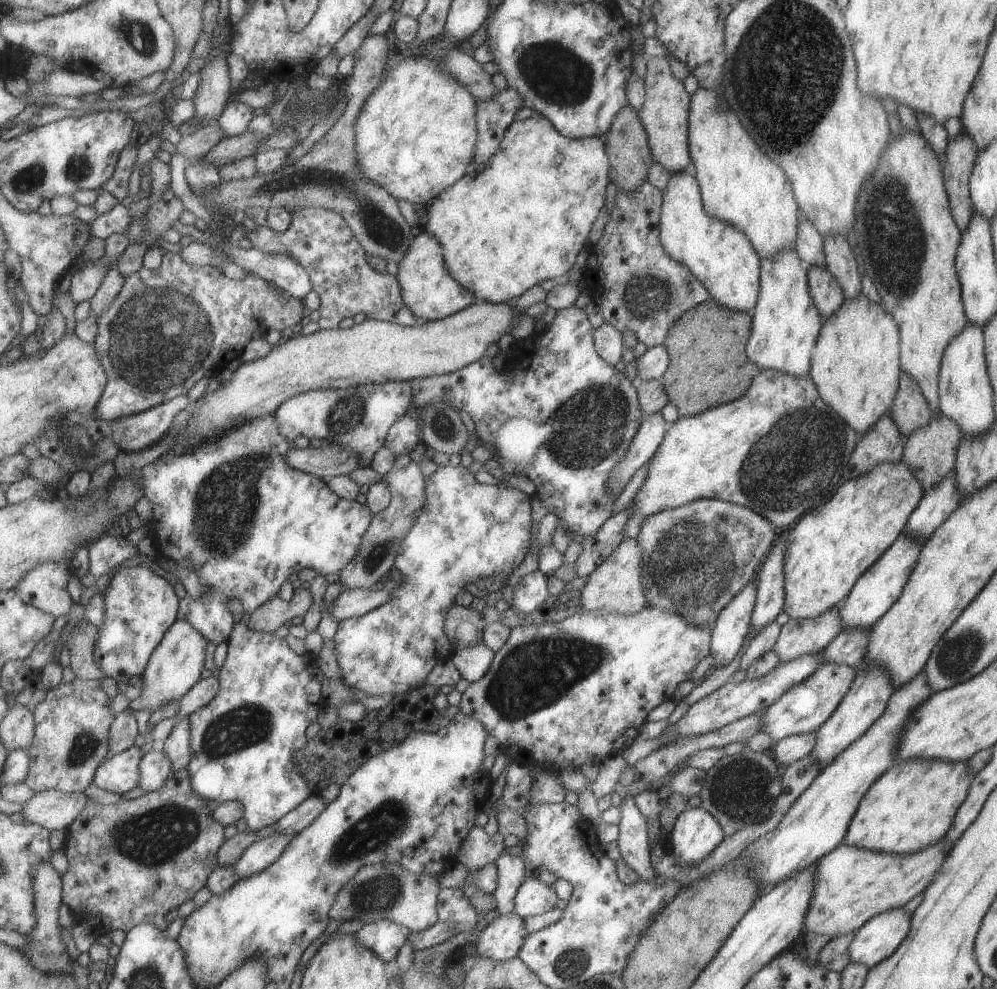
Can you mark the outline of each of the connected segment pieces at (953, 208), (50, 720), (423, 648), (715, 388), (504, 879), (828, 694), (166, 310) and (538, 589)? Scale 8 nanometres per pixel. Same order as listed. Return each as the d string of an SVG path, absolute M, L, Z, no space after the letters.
M963 130L948 138L940 163L950 213L961 233L967 228L974 212L968 180L977 155L975 143Z
M76 677L73 682L69 683L61 681L61 683L57 686L47 690L46 697L37 705L36 709L34 710L34 715L36 718L36 737L33 741L33 744L29 748L27 748L27 753L29 753L31 762L29 762L30 773L27 777L26 783L30 787L33 787L37 793L48 791L51 789L74 793L85 791L88 788L92 787L97 770L99 770L99 767L108 758L109 743L111 743L111 728L113 721L115 720L115 716L112 713L111 704L112 698L107 696L107 694L103 692L103 688L101 688L101 682L97 679L83 680L82 678Z
M446 464L443 467L439 467L426 478L424 482L424 491L426 494L425 504L422 505L421 512L418 513L418 517L414 520L409 532L402 537L401 544L399 545L392 564L400 572L401 582L389 591L390 597L381 606L366 612L364 615L351 617L338 622L333 638L336 663L342 670L342 681L349 687L352 687L355 692L359 694L365 693L369 696L381 696L381 694L389 694L389 692L395 695L397 693L409 692L421 686L425 681L425 677L429 674L431 668L433 668L434 663L437 662L437 659L439 659L439 657L446 659L451 654L449 639L445 634L443 625L447 611L455 604L455 596L457 596L461 590L465 591L464 586L466 584L475 583L482 579L490 579L491 577L508 577L511 572L521 564L521 560L525 558L525 554L529 551L529 530L531 526L530 497L523 493L523 491L509 486L504 487L501 484L487 485L485 483L479 483L473 475L467 467L463 467L460 464L455 467Z
M717 301L700 302L687 309L667 331L662 345L668 352L669 366L661 378L668 400L677 408L679 416L689 417L707 409L728 403L745 394L752 378L759 371L749 362L744 348L750 335L751 313L722 307Z
M500 854L494 860L497 869L497 888L492 892L499 914L514 912L514 896L523 880L526 867L518 856Z
M825 661L811 676L788 688L772 705L769 705L769 708L759 714L762 718L760 731L770 736L772 744L791 735L815 731L833 714L849 690L855 673L856 669L852 666Z
M173 250L167 251L163 254L163 261L158 269L152 270L143 268L139 272L129 275L126 278L125 286L119 293L119 296L117 296L113 304L97 318L98 332L95 338L95 344L100 353L102 364L108 373L108 386L99 400L100 403L97 405L94 416L99 421L109 421L111 423L114 420L130 417L134 414L139 414L153 407L162 405L178 396L188 395L189 391L207 372L212 371L215 374L220 373L226 368L229 362L233 362L233 360L237 360L237 358L241 359L248 344L251 343L257 335L264 334L268 330L281 331L283 328L287 328L287 326L296 329L297 322L299 322L301 318L303 318L303 302L289 296L284 290L273 286L269 281L263 280L255 274L250 274L250 276L246 276L245 279L227 278L219 267L208 265L201 267L191 266L183 260L179 252L177 253Z
M538 570L524 575L513 588L513 610L530 613L537 608L548 597L546 580Z

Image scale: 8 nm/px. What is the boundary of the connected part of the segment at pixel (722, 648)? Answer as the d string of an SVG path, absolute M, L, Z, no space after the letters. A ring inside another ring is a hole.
M756 580L745 585L720 610L711 627L708 656L712 667L724 667L738 653L750 626Z

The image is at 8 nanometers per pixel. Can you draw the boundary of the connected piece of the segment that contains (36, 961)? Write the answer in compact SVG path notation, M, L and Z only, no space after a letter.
M49 861L39 863L32 872L33 886L36 892L37 926L33 929L29 943L22 948L27 953L31 962L43 972L62 973L71 971L71 956L61 940L61 922L59 922L59 908L64 903L64 880L59 872L53 868Z

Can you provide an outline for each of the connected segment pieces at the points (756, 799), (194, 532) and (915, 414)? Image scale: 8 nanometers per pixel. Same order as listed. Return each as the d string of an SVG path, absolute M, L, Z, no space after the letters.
M747 746L735 755L725 755L706 770L703 786L698 792L700 807L715 818L725 837L748 824L764 821L781 792L781 770L769 752L756 753Z
M273 412L260 416L259 419L251 419L244 423L229 425L224 431L215 433L204 441L193 439L186 447L177 447L174 453L165 453L159 456L152 463L136 469L127 477L140 487L143 496L152 502L153 518L151 524L154 524L157 528L154 534L163 552L163 556L171 558L175 562L177 560L190 560L195 564L195 571L201 575L204 583L208 586L208 592L200 599L194 599L189 595L181 599L179 619L188 620L208 638L209 642L213 642L220 648L229 640L236 627L235 616L227 608L229 598L237 598L240 601L243 613L245 611L252 612L257 610L258 606L267 602L271 596L275 596L279 586L283 584L283 580L287 581L287 576L296 574L303 566L317 566L317 568L309 569L314 570L317 575L321 576L327 576L329 573L338 573L357 554L361 537L370 525L373 514L366 504L362 505L355 501L355 499L347 500L339 498L329 490L328 484L325 481L322 481L319 477L294 469L288 463L284 455L293 447L293 444L289 444L288 440L285 440L285 437L281 436L279 424Z
M905 371L900 372L898 387L889 410L903 440L916 428L925 426L934 414L918 384Z

